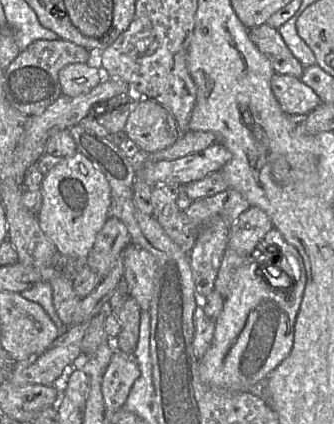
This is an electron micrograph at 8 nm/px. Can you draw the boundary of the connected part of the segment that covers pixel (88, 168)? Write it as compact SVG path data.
M82 153L63 158L43 177L41 184L42 205L37 219L39 226L60 254L86 260L93 246L95 236L109 216L111 189L104 174Z

